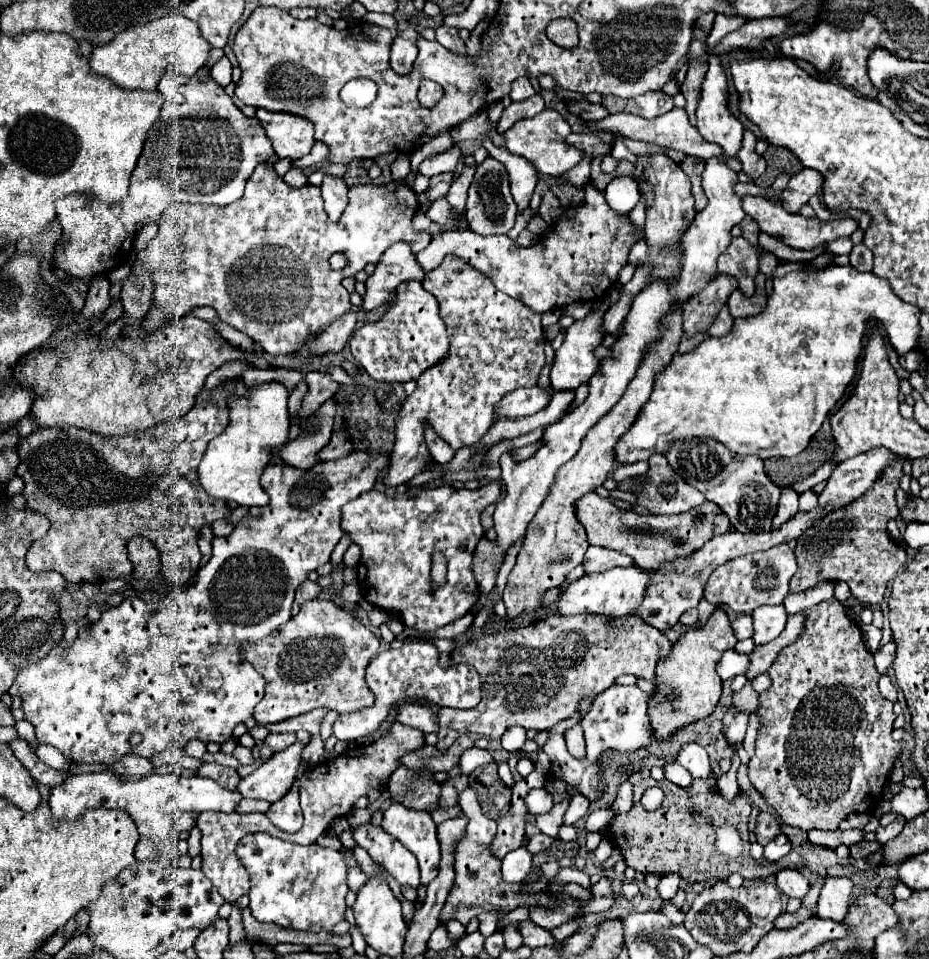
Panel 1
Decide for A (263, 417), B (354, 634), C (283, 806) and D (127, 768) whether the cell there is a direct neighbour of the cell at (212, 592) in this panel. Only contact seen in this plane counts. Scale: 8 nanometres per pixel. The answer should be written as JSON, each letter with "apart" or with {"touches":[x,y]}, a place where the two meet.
{"A":{"touches":[262,488]},"B":{"touches":[252,664]},"C":"apart","D":{"touches":[129,753]}}

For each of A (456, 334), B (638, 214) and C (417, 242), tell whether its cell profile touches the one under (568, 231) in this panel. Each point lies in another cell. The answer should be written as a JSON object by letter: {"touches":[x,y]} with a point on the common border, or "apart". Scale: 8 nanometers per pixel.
{"A":{"touches":[488,277]},"B":{"touches":[633,224]},"C":{"touches":[426,246]}}

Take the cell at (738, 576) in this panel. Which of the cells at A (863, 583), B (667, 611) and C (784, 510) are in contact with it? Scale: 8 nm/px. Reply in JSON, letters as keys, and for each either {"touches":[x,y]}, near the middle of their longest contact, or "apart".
{"A":{"touches":[794,572]},"B":{"touches":[737,557]},"C":"apart"}

